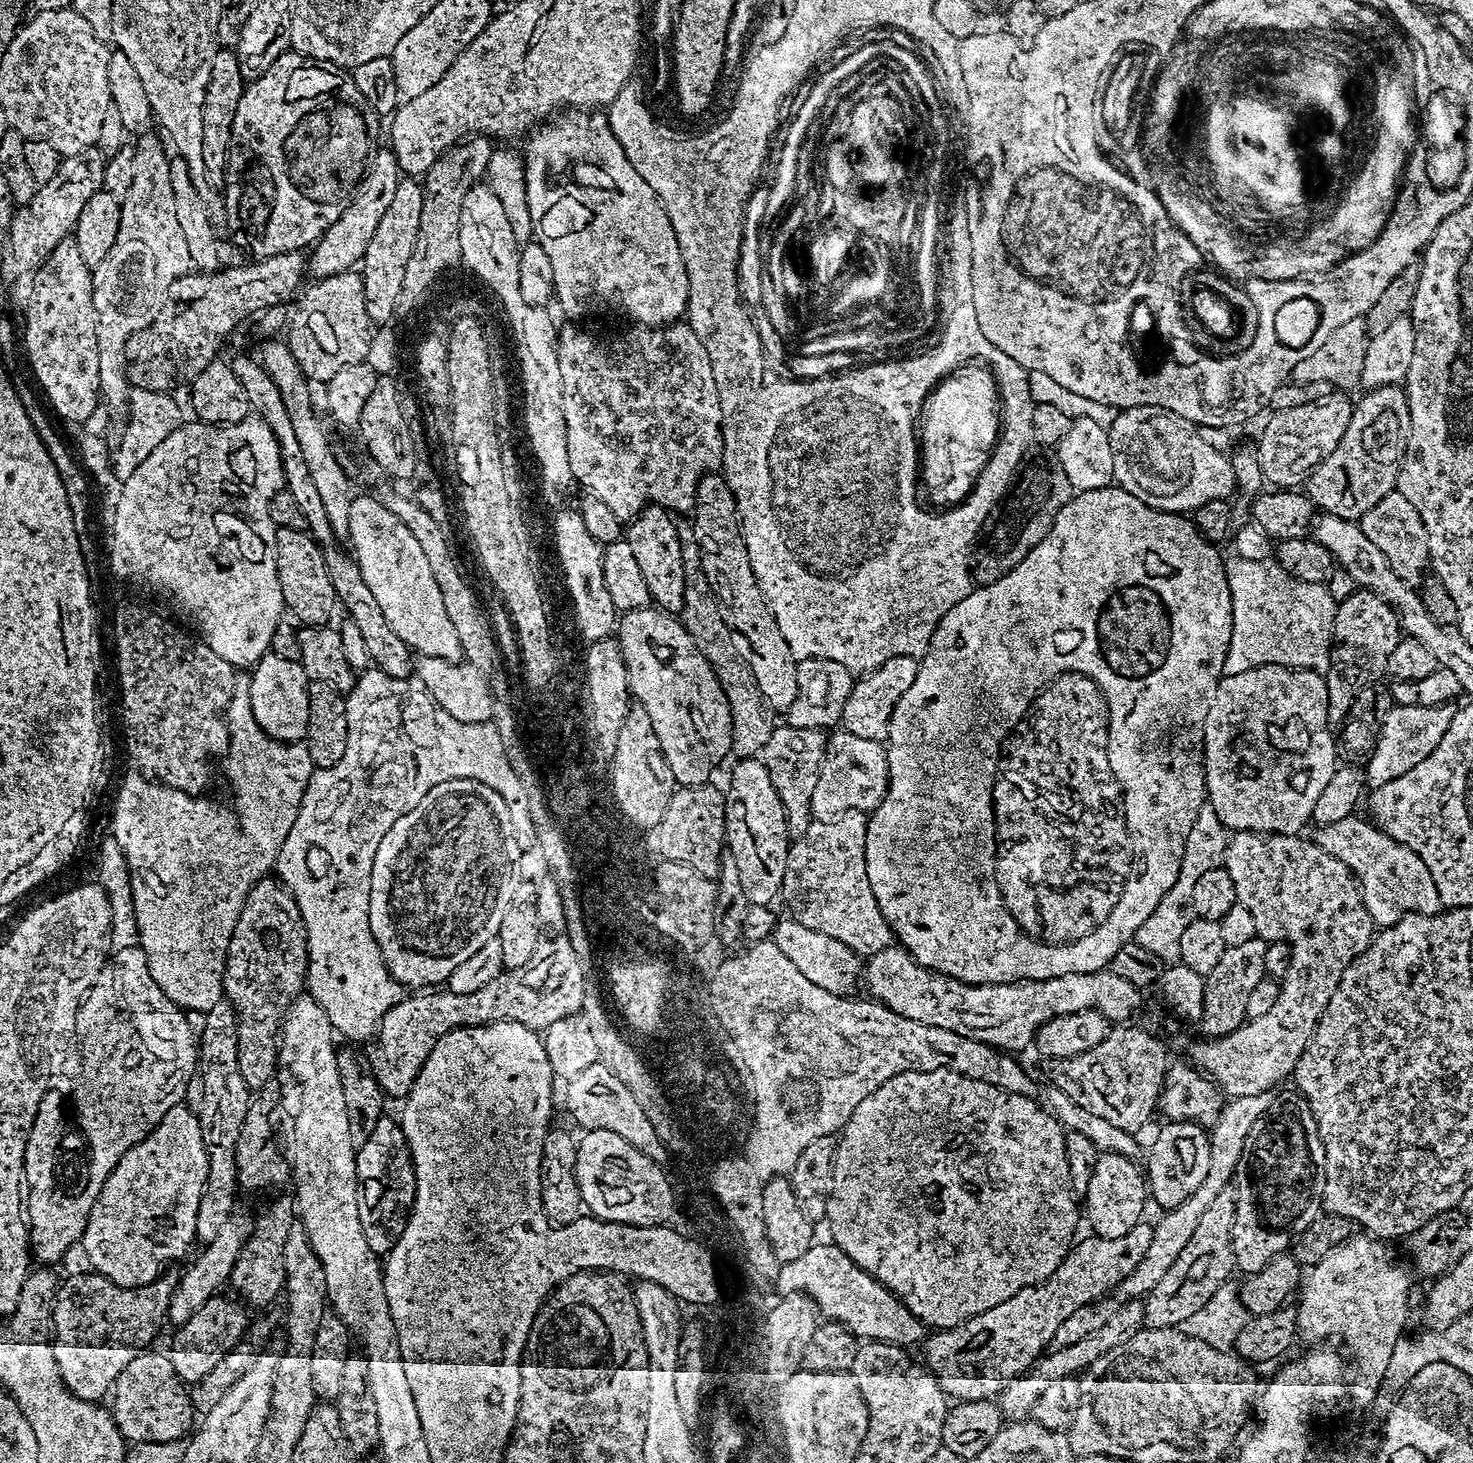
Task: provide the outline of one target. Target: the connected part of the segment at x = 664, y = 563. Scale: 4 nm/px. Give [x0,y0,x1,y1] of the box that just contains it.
[626,506,685,610]

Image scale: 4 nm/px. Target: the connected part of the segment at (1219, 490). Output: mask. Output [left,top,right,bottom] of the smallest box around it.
[1126,416,1237,514]

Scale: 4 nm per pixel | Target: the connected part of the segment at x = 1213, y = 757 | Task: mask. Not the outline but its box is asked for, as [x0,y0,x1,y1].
[1204,664,1330,833]

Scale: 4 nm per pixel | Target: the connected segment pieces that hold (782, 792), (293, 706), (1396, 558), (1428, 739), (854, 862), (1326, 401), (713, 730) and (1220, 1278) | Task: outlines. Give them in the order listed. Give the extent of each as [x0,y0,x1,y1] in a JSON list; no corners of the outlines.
[[758,726,825,821],[248,654,306,742],[1358,490,1429,586],[1363,706,1450,788],[782,810,890,958],[1254,390,1353,490],[618,606,726,781],[1141,1206,1232,1331]]

